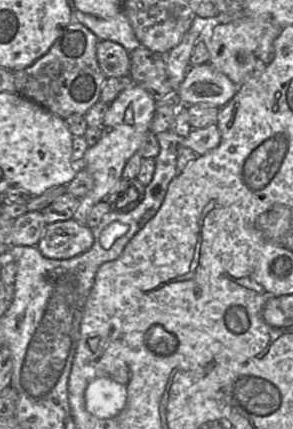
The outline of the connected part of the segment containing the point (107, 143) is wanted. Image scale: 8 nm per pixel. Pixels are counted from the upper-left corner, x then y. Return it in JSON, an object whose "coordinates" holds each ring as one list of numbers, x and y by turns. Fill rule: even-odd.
{"coordinates":[[133,83,121,91,116,99,109,104,100,140,85,152,81,166,89,171,94,179,92,190,79,199,79,204,73,218,81,225,86,225,92,208,106,199,109,193,122,179,122,172,127,161,138,152,146,134,150,131,150,124,155,112,156,101,140,85]]}

